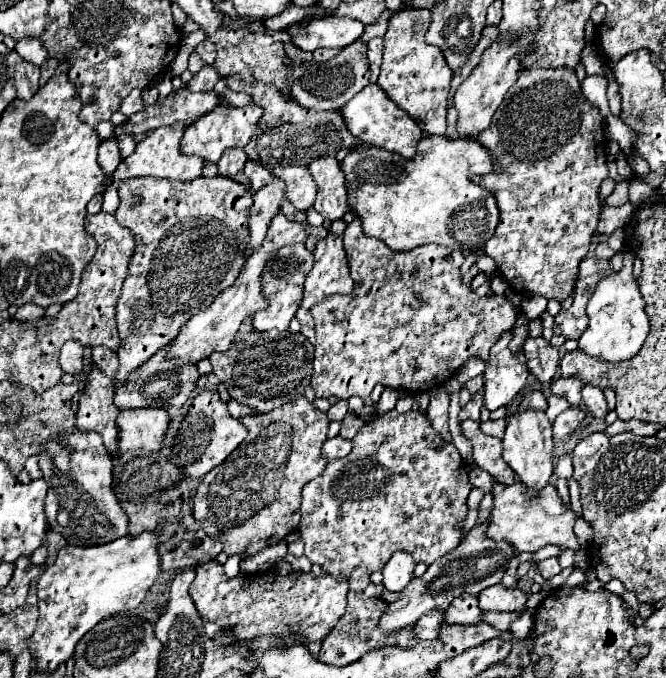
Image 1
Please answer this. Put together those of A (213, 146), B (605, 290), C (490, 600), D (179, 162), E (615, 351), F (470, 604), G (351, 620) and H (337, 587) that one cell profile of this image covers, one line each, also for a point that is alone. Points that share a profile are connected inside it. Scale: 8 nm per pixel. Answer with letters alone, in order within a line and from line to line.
A
B E
C
D
F
G
H

